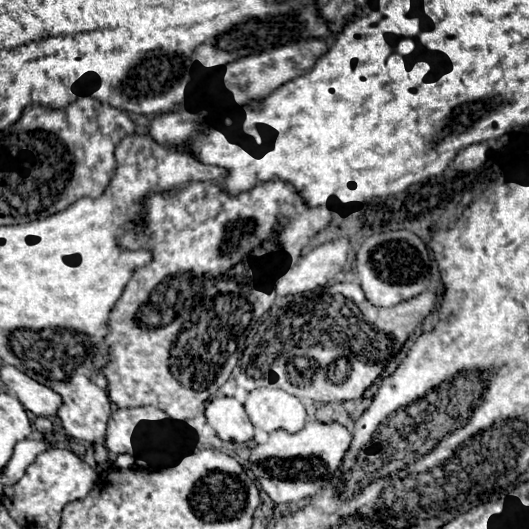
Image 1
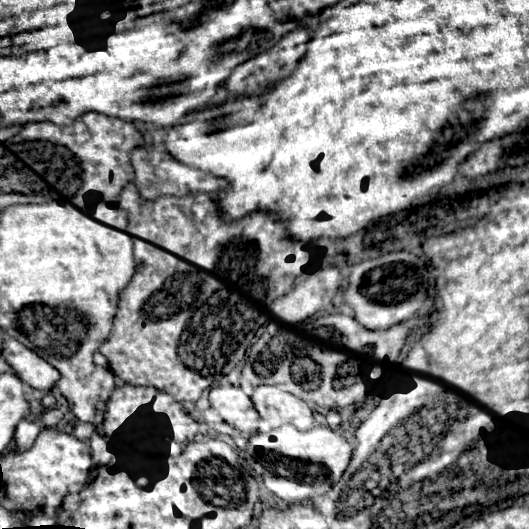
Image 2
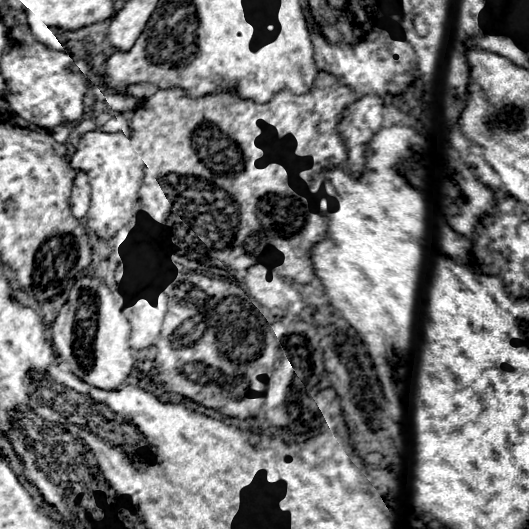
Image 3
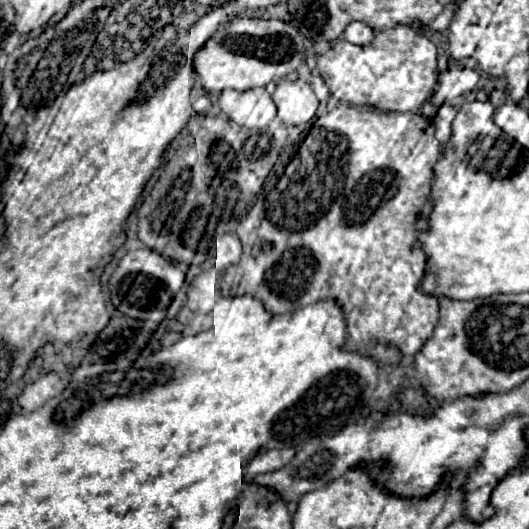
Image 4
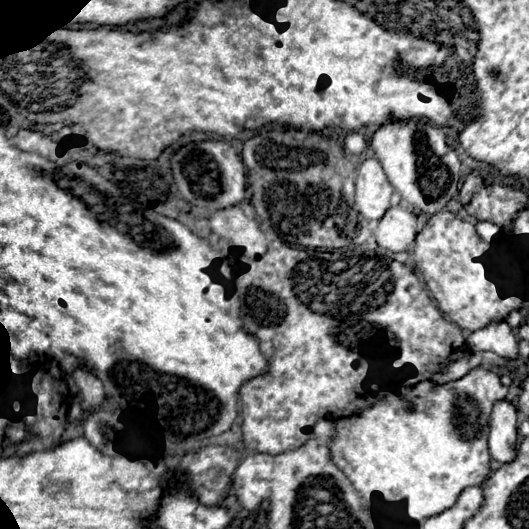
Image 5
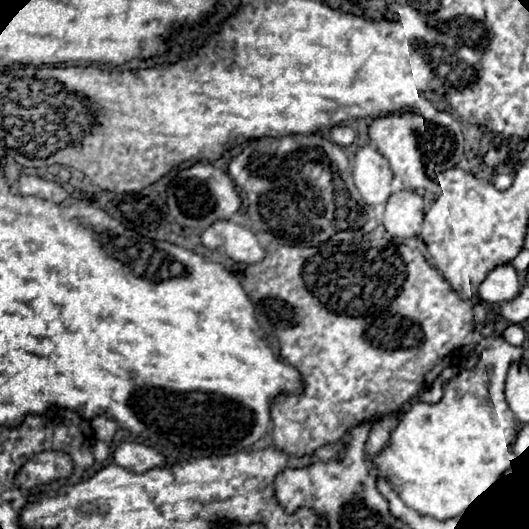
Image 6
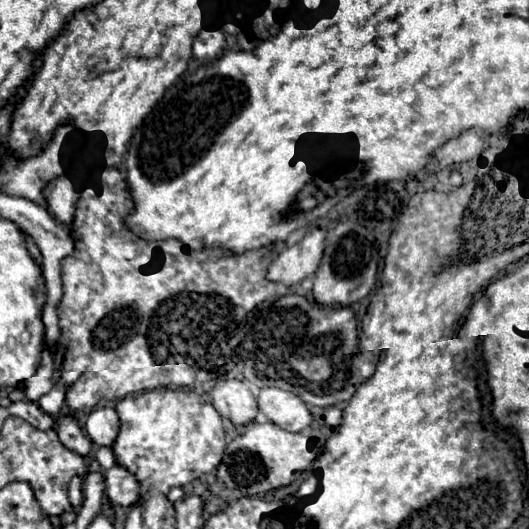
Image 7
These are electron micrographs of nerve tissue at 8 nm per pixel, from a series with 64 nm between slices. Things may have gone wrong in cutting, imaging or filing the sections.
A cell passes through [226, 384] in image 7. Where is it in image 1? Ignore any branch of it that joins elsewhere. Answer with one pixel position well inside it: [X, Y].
[228, 417]

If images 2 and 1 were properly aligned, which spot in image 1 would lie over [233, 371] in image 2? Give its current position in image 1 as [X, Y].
[225, 379]

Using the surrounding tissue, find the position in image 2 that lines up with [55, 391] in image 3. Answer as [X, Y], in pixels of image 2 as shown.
[335, 512]

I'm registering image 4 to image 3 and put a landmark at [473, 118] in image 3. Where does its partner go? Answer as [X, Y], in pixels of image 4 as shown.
[365, 505]

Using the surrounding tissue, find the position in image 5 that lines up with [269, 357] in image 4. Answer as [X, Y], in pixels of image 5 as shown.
[186, 323]

